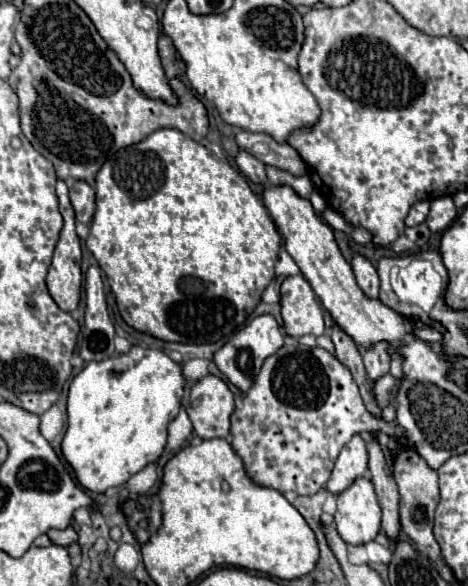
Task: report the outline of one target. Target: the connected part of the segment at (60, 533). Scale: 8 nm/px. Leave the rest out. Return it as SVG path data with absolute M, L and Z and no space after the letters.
M68 526L66 530L50 530L48 532L48 538L52 540L52 544L58 544L58 546L70 546L72 542L78 540L78 534L74 532L72 526Z

